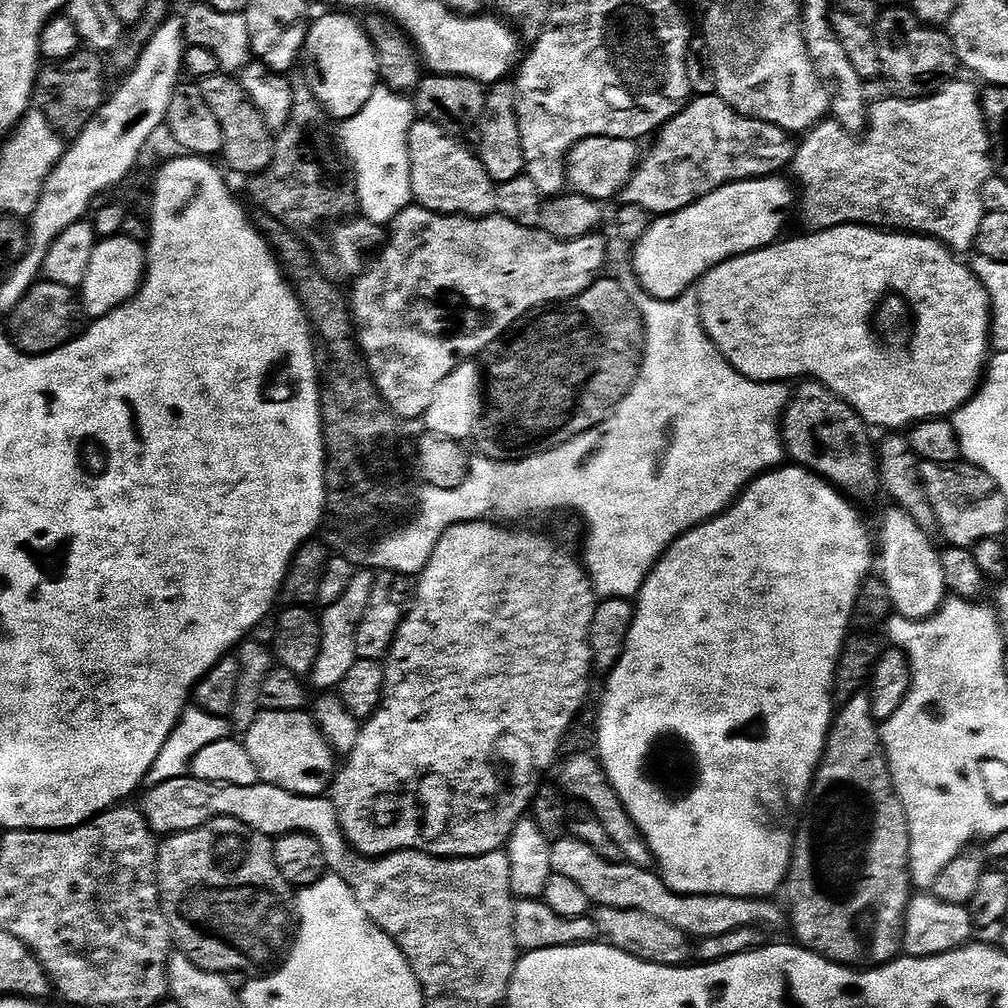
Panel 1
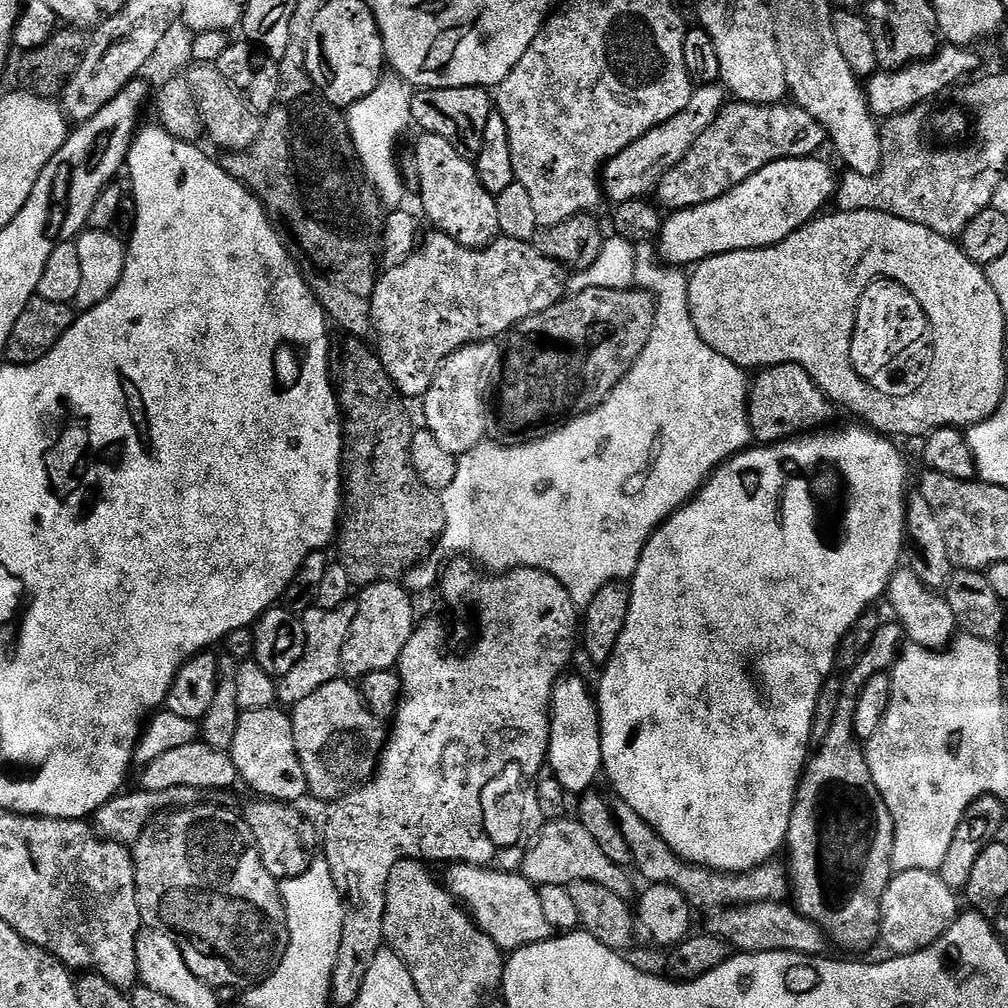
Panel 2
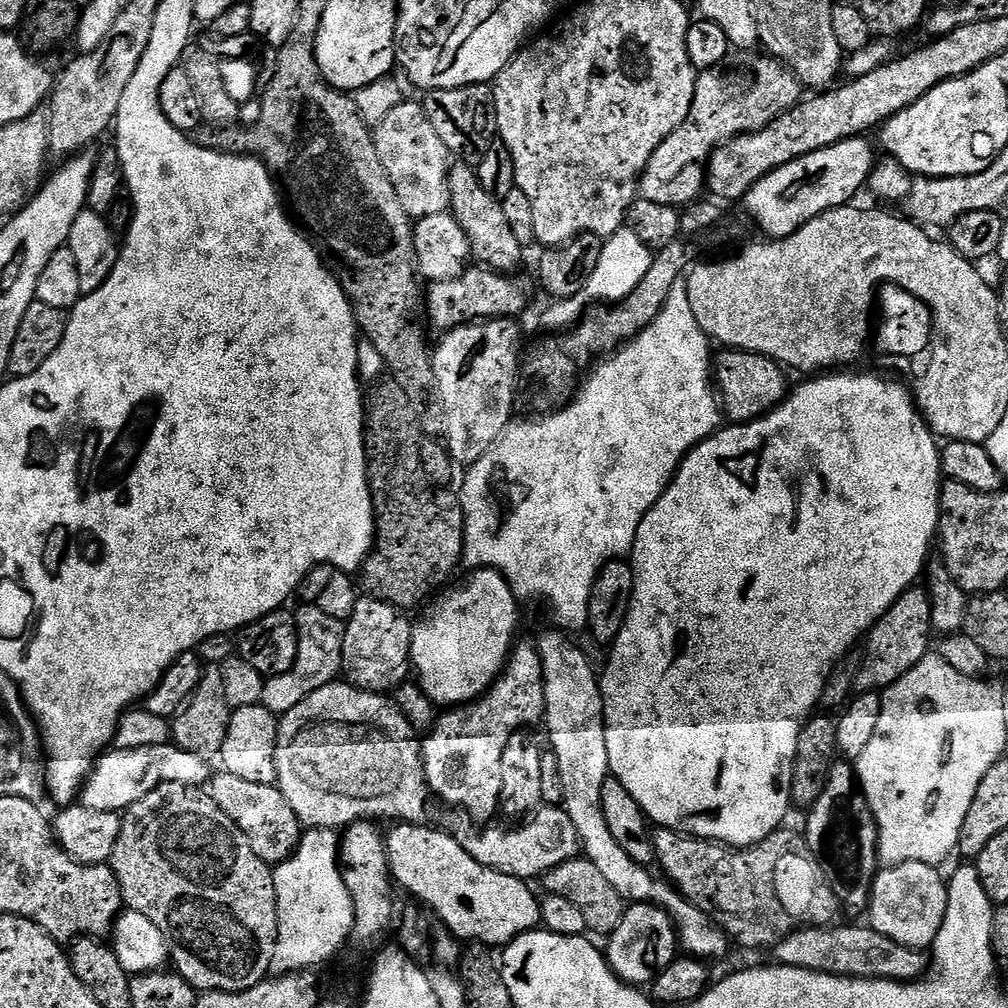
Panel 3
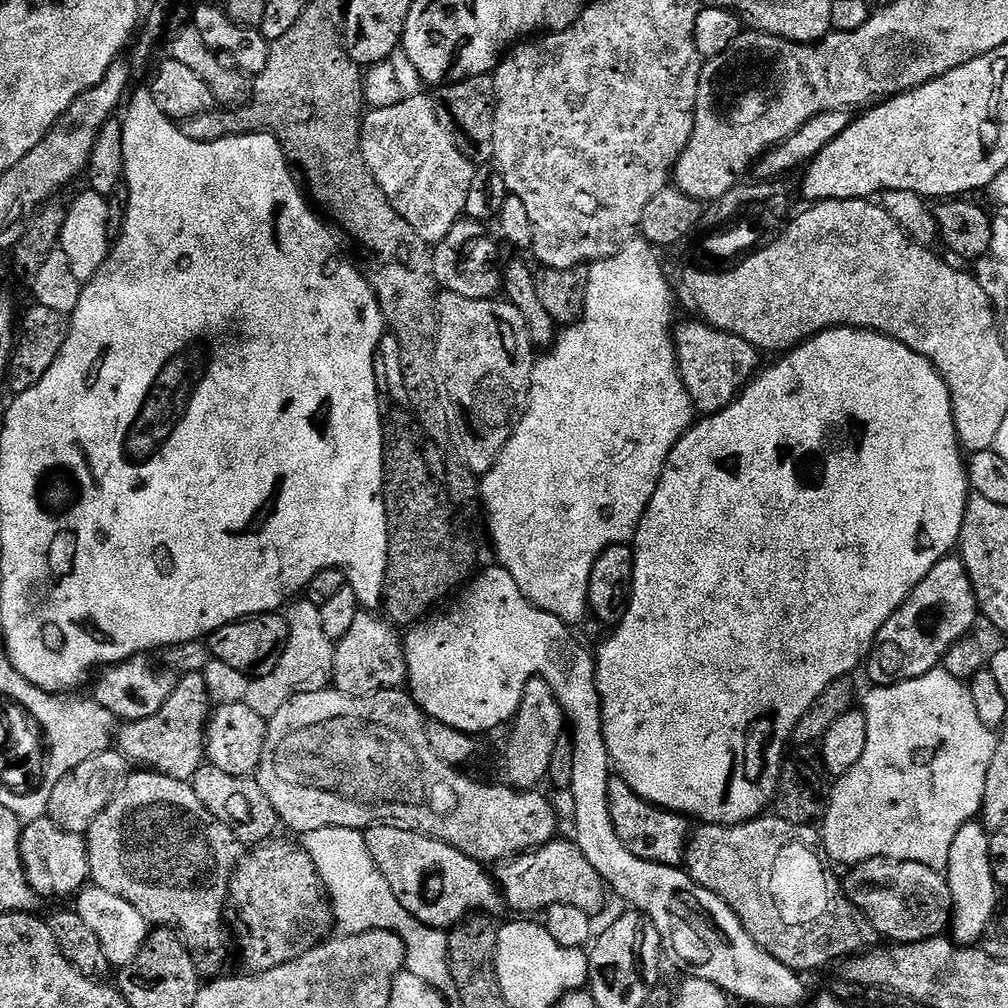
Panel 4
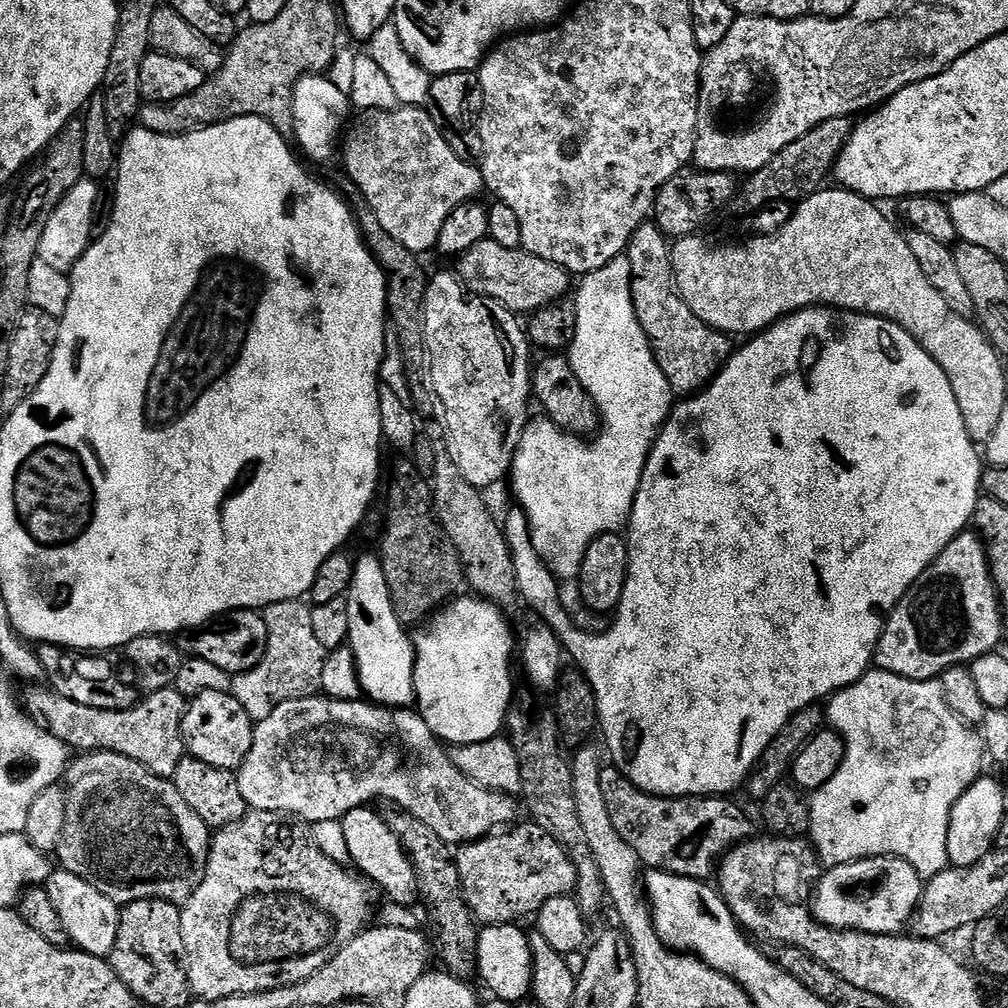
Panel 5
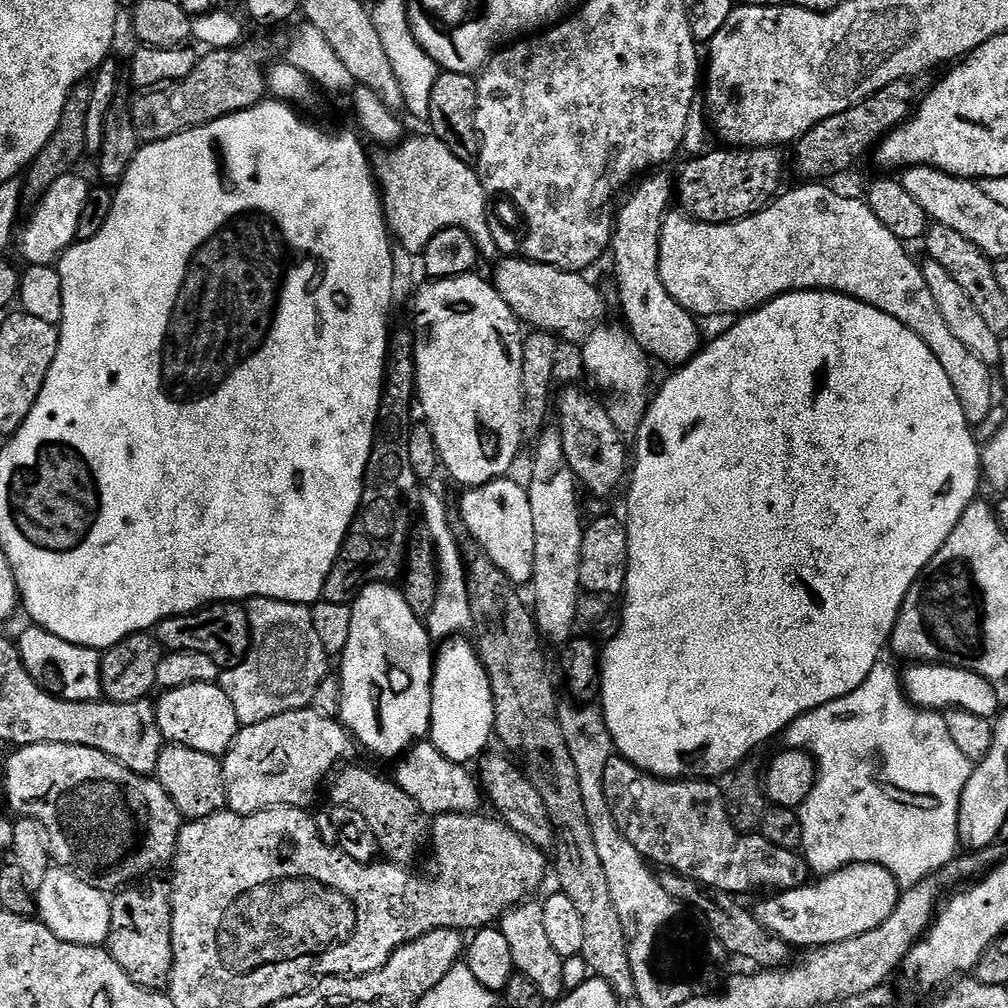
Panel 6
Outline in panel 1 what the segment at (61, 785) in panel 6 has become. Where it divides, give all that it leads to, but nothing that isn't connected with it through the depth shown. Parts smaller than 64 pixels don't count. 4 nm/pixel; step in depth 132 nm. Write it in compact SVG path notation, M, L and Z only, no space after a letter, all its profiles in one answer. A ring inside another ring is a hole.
M219 816L210 822L206 822L201 828L195 828L189 832L178 832L175 836L167 837L159 845L156 854L156 887L160 890L160 909L164 911L166 922L172 931L175 947L183 955L191 958L202 970L221 974L230 972L260 974L273 966L279 965L287 957L290 945L294 940L294 889L292 885L286 882L286 878L282 878L282 870L278 870L278 862L274 858L273 841L260 832L254 831L250 826L246 826L234 818Z

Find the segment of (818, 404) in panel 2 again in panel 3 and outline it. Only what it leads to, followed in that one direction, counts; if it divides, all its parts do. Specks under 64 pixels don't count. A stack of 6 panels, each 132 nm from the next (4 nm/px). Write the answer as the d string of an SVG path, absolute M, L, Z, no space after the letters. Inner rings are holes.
M735 350L717 351L714 356L714 384L723 415L731 423L748 424L763 416L766 410L777 408L790 392L790 383L784 375L785 369L768 356Z

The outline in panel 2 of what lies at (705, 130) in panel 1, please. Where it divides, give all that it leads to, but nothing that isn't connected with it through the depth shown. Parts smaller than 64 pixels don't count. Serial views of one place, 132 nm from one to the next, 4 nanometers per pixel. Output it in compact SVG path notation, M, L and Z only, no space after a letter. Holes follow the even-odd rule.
M795 102L735 103L729 103L720 112L706 134L702 134L688 151L686 158L664 175L664 181L657 186L654 196L665 209L679 210L702 206L702 202L714 202L714 198L722 198L722 194L734 190L734 186L746 182L746 178L774 162L816 156L824 140L826 144L829 139L827 129L818 118Z

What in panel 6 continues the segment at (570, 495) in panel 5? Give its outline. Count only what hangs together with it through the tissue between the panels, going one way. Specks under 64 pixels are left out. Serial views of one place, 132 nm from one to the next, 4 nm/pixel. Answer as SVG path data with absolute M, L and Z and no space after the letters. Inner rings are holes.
M601 326L584 341L584 364L588 372L606 388L613 388L620 395L616 408L611 409L614 422L620 427L621 432L632 434L639 429L644 420L644 413L650 403L649 397L644 397L648 392L648 364L646 353L631 331L620 328L607 328Z

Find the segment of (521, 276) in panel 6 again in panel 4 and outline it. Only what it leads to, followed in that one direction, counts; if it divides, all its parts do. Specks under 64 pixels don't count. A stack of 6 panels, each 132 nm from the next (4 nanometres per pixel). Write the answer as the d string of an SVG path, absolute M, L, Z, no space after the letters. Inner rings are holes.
M461 218L448 234L434 246L432 261L437 285L443 291L462 294L462 298L491 300L502 288L502 260L497 237L484 230L479 220Z

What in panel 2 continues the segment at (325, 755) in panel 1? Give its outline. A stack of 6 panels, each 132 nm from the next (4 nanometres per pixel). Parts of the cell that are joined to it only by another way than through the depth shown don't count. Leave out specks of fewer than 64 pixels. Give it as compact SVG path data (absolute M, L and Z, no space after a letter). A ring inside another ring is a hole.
M273 706L244 712L236 721L236 733L230 749L237 777L245 780L260 798L300 802L310 792L308 770L296 743L296 729L287 711Z

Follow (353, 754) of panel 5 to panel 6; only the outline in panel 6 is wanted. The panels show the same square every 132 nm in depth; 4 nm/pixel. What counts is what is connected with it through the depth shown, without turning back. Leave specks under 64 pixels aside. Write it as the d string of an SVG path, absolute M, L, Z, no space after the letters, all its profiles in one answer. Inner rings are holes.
M312 706L278 714L266 722L243 725L240 733L234 738L232 749L222 760L228 795L227 807L240 816L265 812L273 806L307 809L312 806L308 804L315 802L320 783L324 784L333 769L349 759L347 756L351 754L352 748L354 749L354 737L339 719L325 716ZM431 742L413 744L397 764L400 765L394 773L396 785L406 790L406 794L410 794L410 798L414 798L429 817L444 816L447 812L476 812L479 809L482 788L477 777L473 773L471 776L465 765L450 762L450 758L441 754Z

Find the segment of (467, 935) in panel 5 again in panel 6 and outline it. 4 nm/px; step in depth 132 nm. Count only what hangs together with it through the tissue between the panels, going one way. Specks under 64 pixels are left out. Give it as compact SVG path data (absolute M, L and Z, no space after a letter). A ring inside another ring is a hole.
M343 765L335 771L331 777L330 786L331 803L337 806L350 807L357 810L366 819L370 829L379 844L379 851L389 861L405 866L412 866L412 863L420 856L420 851L430 844L432 835L432 820L428 813L396 785L395 779L383 780L376 773L362 767Z

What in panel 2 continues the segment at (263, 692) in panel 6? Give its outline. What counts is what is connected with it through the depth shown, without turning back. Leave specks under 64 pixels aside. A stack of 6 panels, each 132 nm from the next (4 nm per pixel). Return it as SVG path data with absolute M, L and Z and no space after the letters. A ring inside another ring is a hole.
M352 602L343 604L340 608L313 606L303 613L302 619L308 634L306 654L302 662L298 662L298 666L294 666L294 670L287 672L279 681L278 700L281 705L294 706L302 702L302 698L314 694L314 690L326 686L326 682L341 679L342 652L346 646L346 638L350 638L350 626L354 626L355 617L356 605Z

